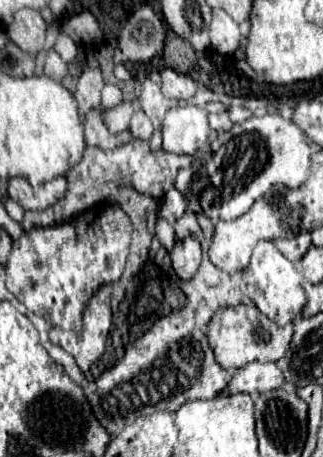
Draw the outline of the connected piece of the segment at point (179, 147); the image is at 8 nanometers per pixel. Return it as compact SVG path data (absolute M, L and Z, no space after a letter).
M182 104L166 112L162 124L162 150L172 154L194 154L208 140L208 112Z

